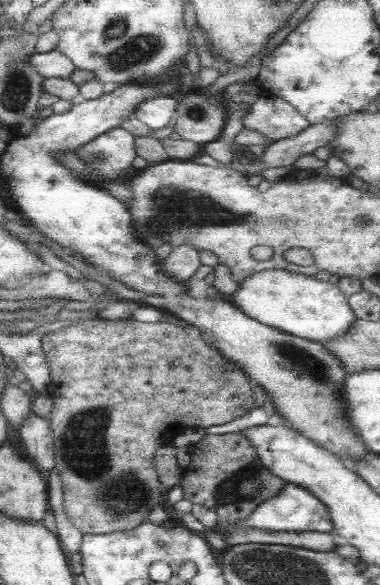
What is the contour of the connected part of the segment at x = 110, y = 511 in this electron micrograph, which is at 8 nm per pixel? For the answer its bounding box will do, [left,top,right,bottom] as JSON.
[41,318,253,535]

